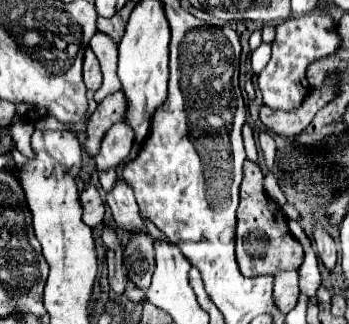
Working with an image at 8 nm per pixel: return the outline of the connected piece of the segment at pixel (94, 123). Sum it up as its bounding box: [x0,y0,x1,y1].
[85,91,127,157]

